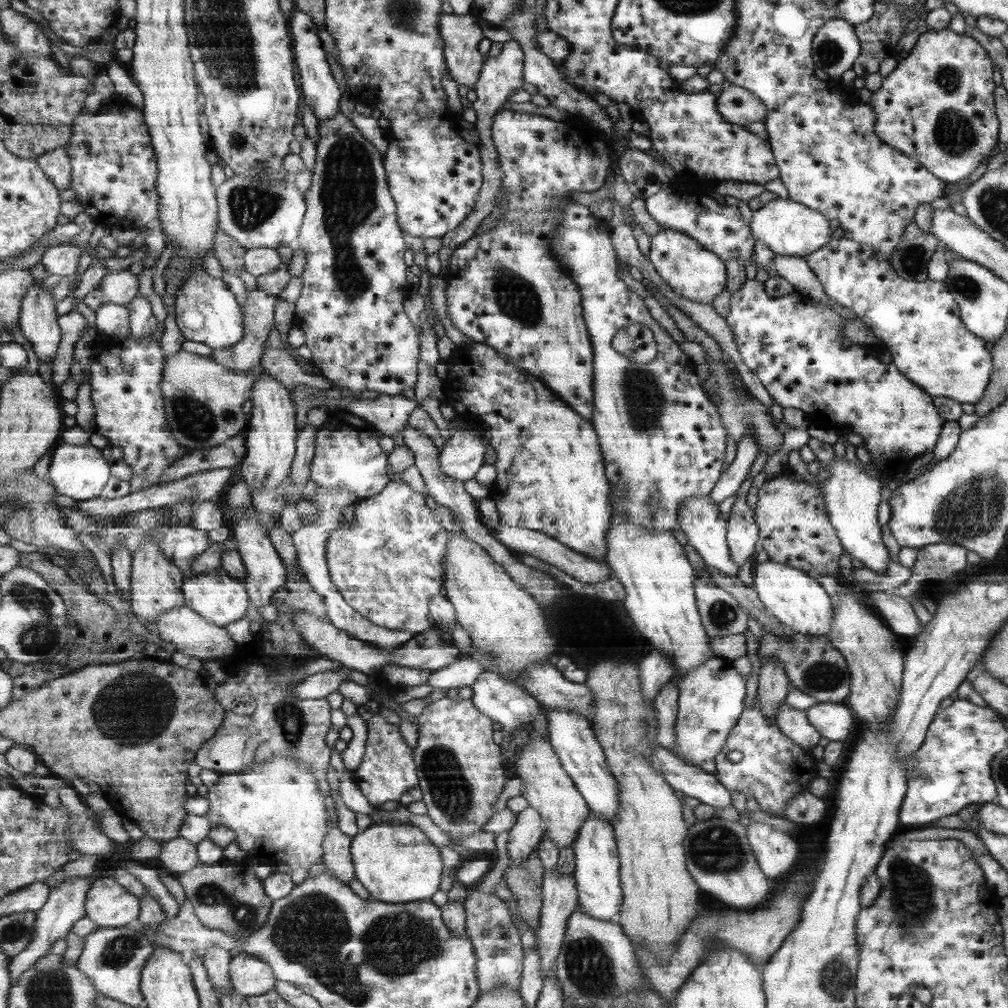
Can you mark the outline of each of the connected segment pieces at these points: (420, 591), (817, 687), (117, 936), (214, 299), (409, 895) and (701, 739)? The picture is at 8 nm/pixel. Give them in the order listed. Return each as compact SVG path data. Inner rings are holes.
M394 478L381 494L377 496L362 499L358 502L358 505L354 506L354 521L346 526L337 527L328 538L327 558L332 581L336 583L337 588L344 594L345 600L357 611L359 614L365 615L371 622L376 623L377 626L384 626L391 630L408 630L414 635L421 633L429 633L434 629L434 623L431 623L429 614L431 613L430 606L434 596L445 593L445 581L446 581L446 566L444 560L448 553L450 541L450 534L448 530L442 525L439 519L439 513L437 509L431 510L431 506L427 504L427 498L425 493L419 493L413 490L407 482Z
M762 630L761 640L757 649L759 668L765 659L773 659L787 674L790 688L795 688L803 694L815 698L818 703L841 703L849 692L849 672L847 662L825 634L809 636L790 631L786 638L776 638L770 632Z
M139 924L121 928L100 927L97 932L84 938L84 948L75 965L90 978L98 990L98 994L113 998L131 1007L139 1006L143 1002L142 972L156 949L146 934L140 930Z
M195 272L177 289L176 322L185 340L207 344L214 351L232 348L245 339L244 308L241 306L223 280L205 272Z
M395 820L374 823L353 838L352 859L356 866L356 878L378 901L416 903L431 900L439 892L443 858L439 847L417 826Z
M719 657L709 658L697 669L683 675L678 684L677 747L673 754L696 767L706 758L714 758L744 710L745 683L731 661Z

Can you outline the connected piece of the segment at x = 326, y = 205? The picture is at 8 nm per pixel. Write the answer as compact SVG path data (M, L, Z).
M340 112L333 120L319 122L319 136L316 163L313 171L313 185L305 195L308 210L299 238L299 247L306 255L306 267L301 276L305 285L299 300L296 302L296 325L305 332L306 346L312 352L312 357L308 362L313 370L327 378L335 386L343 389L345 399L348 401L356 401L357 396L355 394L361 394L365 390L375 390L391 396L403 395L407 388L416 388L422 350L418 328L413 326L413 322L409 320L409 316L405 312L405 302L412 293L412 288L407 282L409 266L405 264L405 252L407 252L408 248L405 238L403 238L404 231L398 222L397 202L389 187L384 158L381 156L380 151L377 150L377 147L362 135L352 119L347 119Z

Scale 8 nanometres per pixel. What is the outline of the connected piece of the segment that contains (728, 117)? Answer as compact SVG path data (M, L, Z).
M725 82L715 97L715 110L723 122L743 127L749 122L763 121L766 108L748 90Z

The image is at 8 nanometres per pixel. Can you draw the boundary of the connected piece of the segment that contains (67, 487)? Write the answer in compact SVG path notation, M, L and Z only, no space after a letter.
M58 444L52 452L49 481L53 483L56 492L73 500L91 500L101 497L103 489L111 480L111 466L102 453L102 449L92 445L75 446Z

